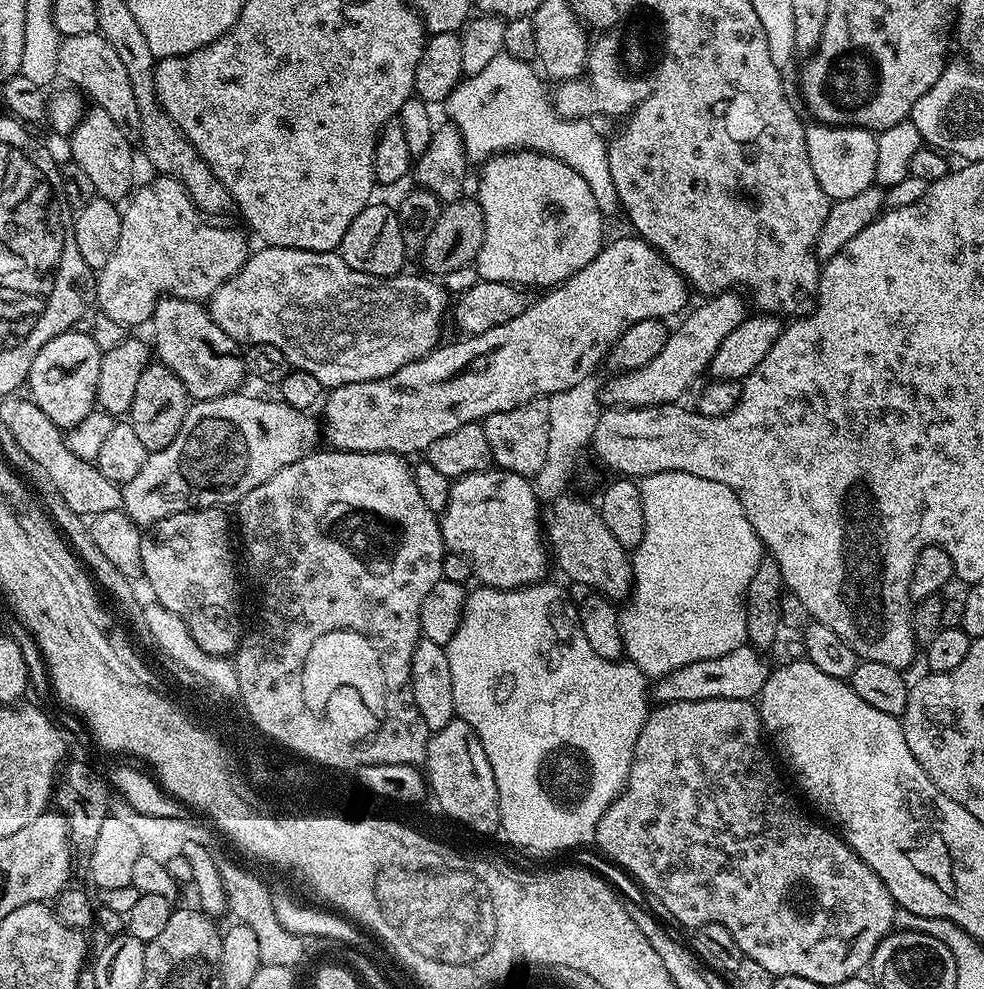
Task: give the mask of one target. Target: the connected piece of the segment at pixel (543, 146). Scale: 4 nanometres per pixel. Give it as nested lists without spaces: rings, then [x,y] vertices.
[[[506,54],[491,59],[478,74],[461,79],[458,87],[451,92],[446,101],[447,119],[456,125],[462,134],[462,142],[466,146],[469,161],[483,162],[501,152],[527,150],[541,152],[547,156],[558,158],[558,162],[566,162],[574,174],[582,174],[586,186],[590,186],[590,194],[594,194],[594,202],[598,202],[601,213],[611,218],[615,212],[621,211],[618,190],[614,190],[614,177],[610,175],[610,158],[608,157],[608,140],[595,128],[591,119],[568,119],[556,111],[553,97],[550,95],[541,73],[527,60],[510,58]]]

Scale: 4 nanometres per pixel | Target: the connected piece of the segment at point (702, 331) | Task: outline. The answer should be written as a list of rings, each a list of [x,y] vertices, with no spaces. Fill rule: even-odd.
[[[736,290],[719,292],[717,296],[707,297],[700,302],[704,304],[698,305],[696,309],[693,307],[683,317],[685,320],[669,331],[666,346],[662,346],[662,351],[659,352],[658,358],[654,358],[654,362],[638,370],[609,375],[609,380],[599,389],[601,405],[613,408],[650,408],[655,404],[677,403],[681,399],[679,396],[700,375],[708,372],[708,364],[714,354],[718,354],[718,346],[722,346],[725,338],[749,315],[749,305],[746,300],[744,305],[743,299],[745,300],[745,297]]]

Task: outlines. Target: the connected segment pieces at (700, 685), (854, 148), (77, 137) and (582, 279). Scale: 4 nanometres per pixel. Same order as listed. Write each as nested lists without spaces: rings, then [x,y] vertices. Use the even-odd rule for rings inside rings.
[[[741,646],[702,662],[692,662],[676,668],[670,674],[659,677],[654,684],[654,700],[657,705],[670,702],[698,702],[706,698],[730,698],[731,700],[755,701],[766,686],[770,664],[763,660],[761,653],[751,646]]]
[[[812,122],[805,127],[806,150],[810,154],[810,166],[814,166],[814,178],[818,178],[818,186],[835,202],[842,198],[854,198],[862,194],[862,190],[873,187],[876,179],[876,163],[878,162],[877,133],[868,132],[865,128],[850,128]]]
[[[95,106],[85,111],[76,129],[70,133],[73,148],[71,163],[82,166],[90,182],[94,182],[96,196],[101,200],[124,202],[133,191],[132,171],[136,168],[136,160],[132,157],[132,144],[128,140],[131,140],[129,133],[120,128],[106,110]]]
[[[635,234],[627,235],[620,236],[617,240],[609,239],[594,258],[594,262],[582,266],[582,270],[578,270],[570,279],[563,280],[555,288],[547,289],[541,295],[544,296],[541,300],[533,299],[528,308],[522,310],[522,314],[518,314],[518,318],[513,318],[511,322],[506,322],[503,326],[494,326],[490,330],[486,330],[486,334],[459,338],[460,340],[454,341],[453,344],[441,343],[428,356],[402,366],[402,370],[398,370],[386,378],[378,378],[370,382],[350,382],[331,389],[322,404],[322,409],[324,408],[324,416],[322,415],[323,439],[329,440],[332,443],[329,445],[337,452],[393,452],[399,456],[407,457],[408,452],[423,453],[430,446],[430,442],[442,438],[442,434],[450,434],[450,430],[458,430],[458,426],[482,422],[490,414],[498,414],[502,410],[514,410],[514,406],[522,406],[537,398],[549,398],[558,394],[559,391],[570,390],[578,383],[587,381],[592,376],[591,372],[599,364],[603,365],[607,361],[608,352],[614,346],[614,342],[618,342],[618,338],[622,338],[622,334],[626,334],[626,330],[630,330],[630,326],[634,326],[634,322],[664,320],[669,318],[668,316],[674,315],[675,312],[683,313],[689,307],[690,285],[684,275],[678,270],[674,270],[674,266],[670,266],[668,259],[657,248],[650,247],[645,240]]]

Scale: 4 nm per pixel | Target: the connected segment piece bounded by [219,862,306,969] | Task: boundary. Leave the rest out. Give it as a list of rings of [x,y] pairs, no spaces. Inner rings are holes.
[[[221,863],[219,865],[222,882],[225,884],[225,892],[228,895],[228,908],[236,916],[235,919],[241,924],[250,926],[254,930],[254,938],[258,938],[258,954],[261,964],[270,966],[286,966],[295,969],[296,963],[304,956],[305,937],[296,936],[290,933],[279,924],[274,916],[274,909],[271,906],[271,894],[269,885],[262,882],[256,876],[235,868],[232,864]]]

